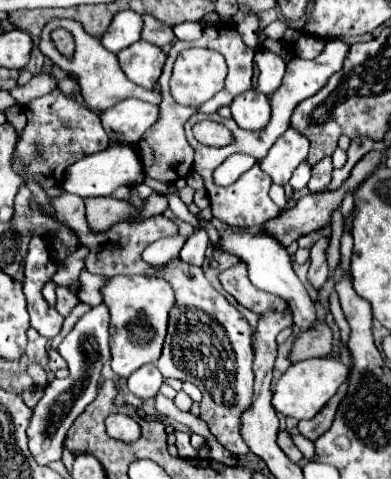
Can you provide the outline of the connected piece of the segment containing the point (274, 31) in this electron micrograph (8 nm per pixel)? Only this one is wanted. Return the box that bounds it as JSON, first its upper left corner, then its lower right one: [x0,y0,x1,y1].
[264,19,288,39]

